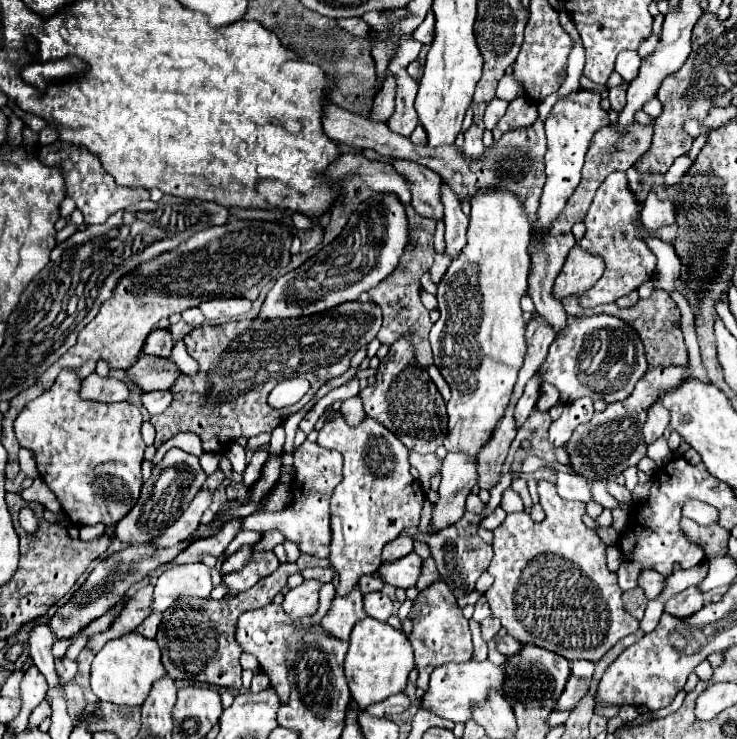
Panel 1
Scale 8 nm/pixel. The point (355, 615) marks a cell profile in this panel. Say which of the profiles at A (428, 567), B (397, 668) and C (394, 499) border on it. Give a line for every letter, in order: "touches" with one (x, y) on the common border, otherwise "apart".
A: apart
B: touches (354, 626)
C: touches (348, 594)

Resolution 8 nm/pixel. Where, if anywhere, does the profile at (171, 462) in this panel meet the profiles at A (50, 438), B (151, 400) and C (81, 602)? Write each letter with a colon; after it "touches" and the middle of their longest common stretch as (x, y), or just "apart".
A: touches (134, 504)
B: apart
C: touches (136, 543)

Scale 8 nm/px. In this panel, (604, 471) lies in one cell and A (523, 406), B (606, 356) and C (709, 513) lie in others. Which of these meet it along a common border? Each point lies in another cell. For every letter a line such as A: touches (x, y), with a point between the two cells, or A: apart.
A: apart
B: touches (631, 391)
C: apart

